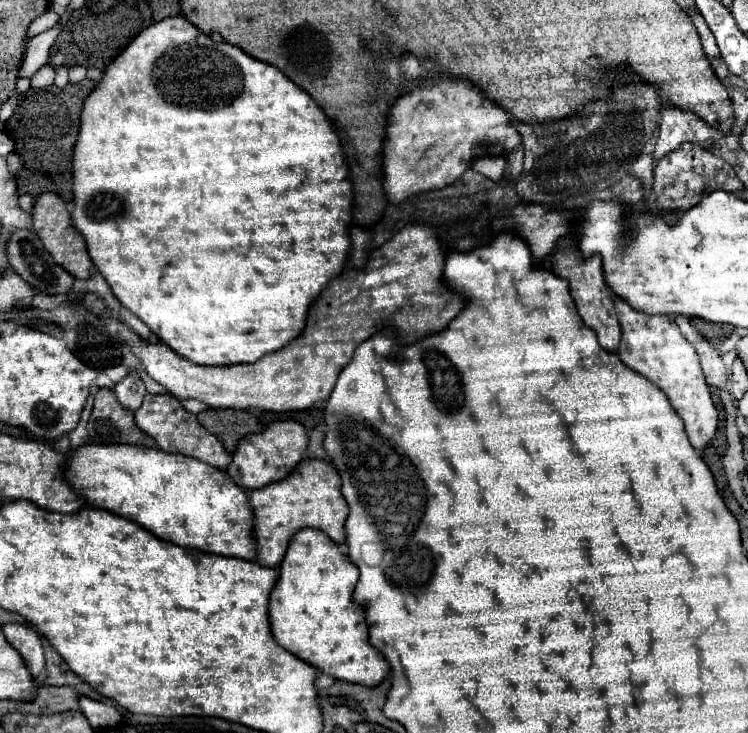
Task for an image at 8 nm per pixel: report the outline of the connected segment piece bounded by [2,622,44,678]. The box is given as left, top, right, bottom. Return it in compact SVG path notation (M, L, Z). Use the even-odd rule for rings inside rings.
M14 622L4 624L2 630L4 630L6 640L12 644L12 648L18 650L18 654L24 658L26 668L30 670L30 674L36 678L44 668L42 640L40 640L38 632L24 626L24 624L14 624Z

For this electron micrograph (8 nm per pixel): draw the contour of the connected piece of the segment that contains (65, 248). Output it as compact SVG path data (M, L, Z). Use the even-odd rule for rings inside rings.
M46 192L46 194L40 194L34 200L34 208L32 208L32 228L38 232L44 248L50 252L50 256L56 260L56 264L60 264L74 278L90 278L92 260L90 260L90 256L86 252L86 242L74 230L74 226L70 224L70 212L68 212L66 204L56 194Z

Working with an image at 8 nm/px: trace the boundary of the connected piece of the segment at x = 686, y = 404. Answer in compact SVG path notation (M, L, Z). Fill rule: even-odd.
M614 296L614 306L622 328L622 340L618 346L620 360L638 374L646 376L666 394L672 408L684 422L690 444L696 450L704 450L718 428L718 410L712 402L694 346L680 334L678 326L668 316L648 316L638 312L620 296Z

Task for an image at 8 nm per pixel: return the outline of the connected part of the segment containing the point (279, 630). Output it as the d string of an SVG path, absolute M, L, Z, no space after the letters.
M302 528L292 536L278 566L268 618L274 640L300 660L332 678L376 686L386 678L390 666L368 642L364 610L352 602L356 582L358 568L348 556L324 532Z

